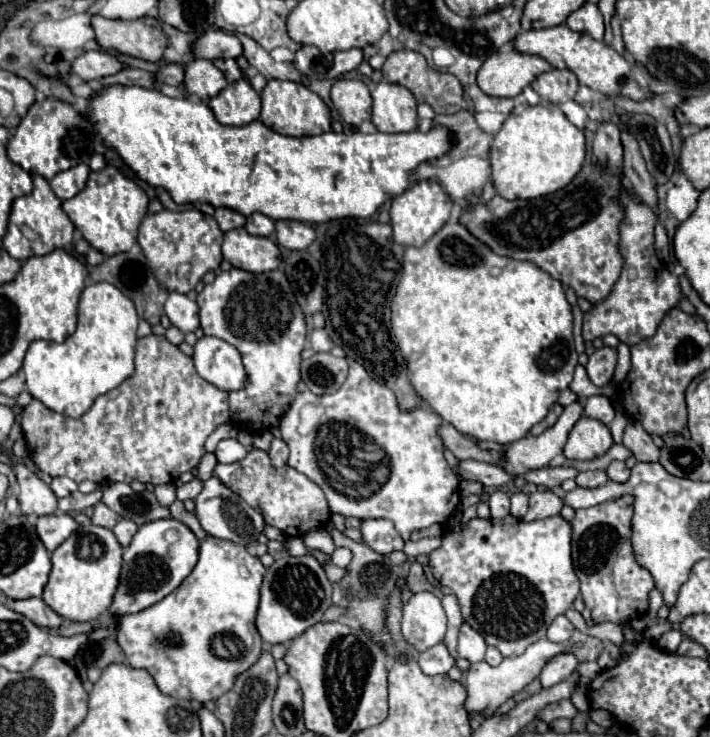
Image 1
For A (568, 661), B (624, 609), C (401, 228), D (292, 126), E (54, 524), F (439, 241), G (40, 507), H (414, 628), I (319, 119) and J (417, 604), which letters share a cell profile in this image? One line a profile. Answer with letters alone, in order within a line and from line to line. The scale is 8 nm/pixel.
A
B
C
D I
E
F
G
H J

